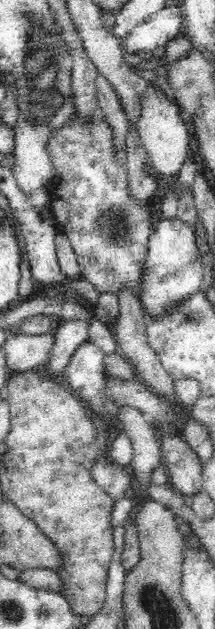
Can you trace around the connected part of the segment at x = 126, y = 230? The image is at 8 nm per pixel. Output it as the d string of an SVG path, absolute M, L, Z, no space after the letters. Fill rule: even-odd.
M100 107L96 111L92 123L82 125L80 121L68 121L58 133L50 135L45 144L50 165L56 165L56 187L52 193L58 219L55 227L70 238L82 277L95 289L116 295L132 293L141 301L139 289L152 227L150 205L146 199L132 201L128 197L126 167L120 167L112 155L114 129Z

